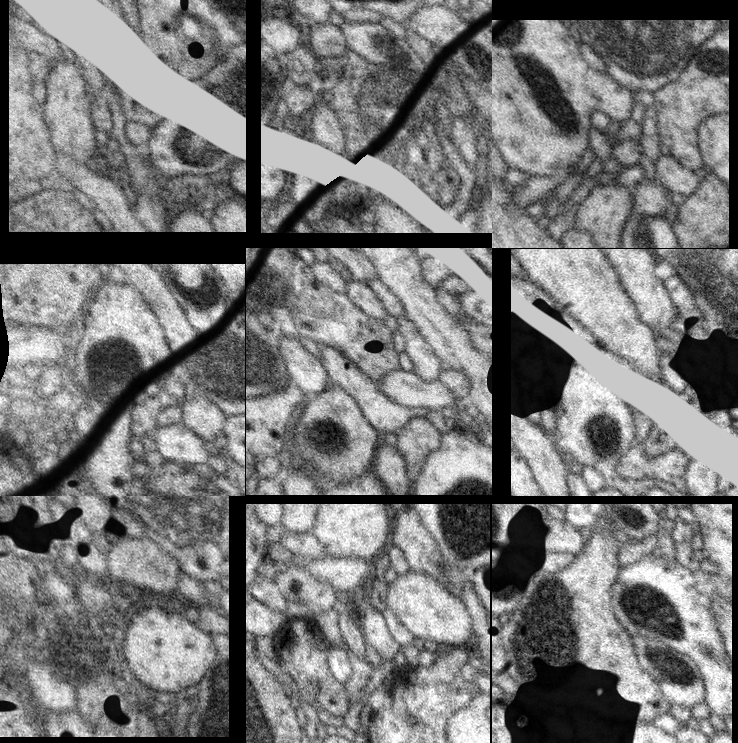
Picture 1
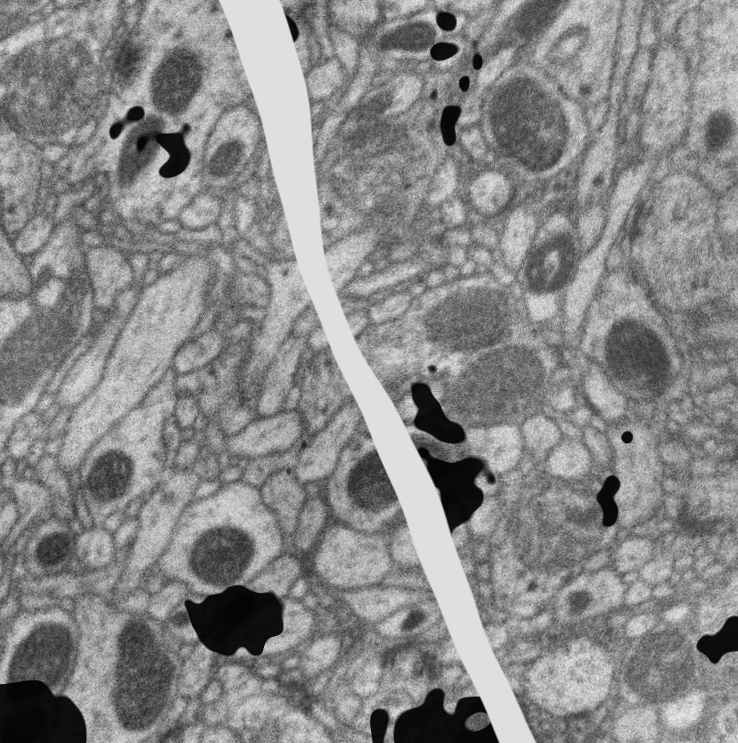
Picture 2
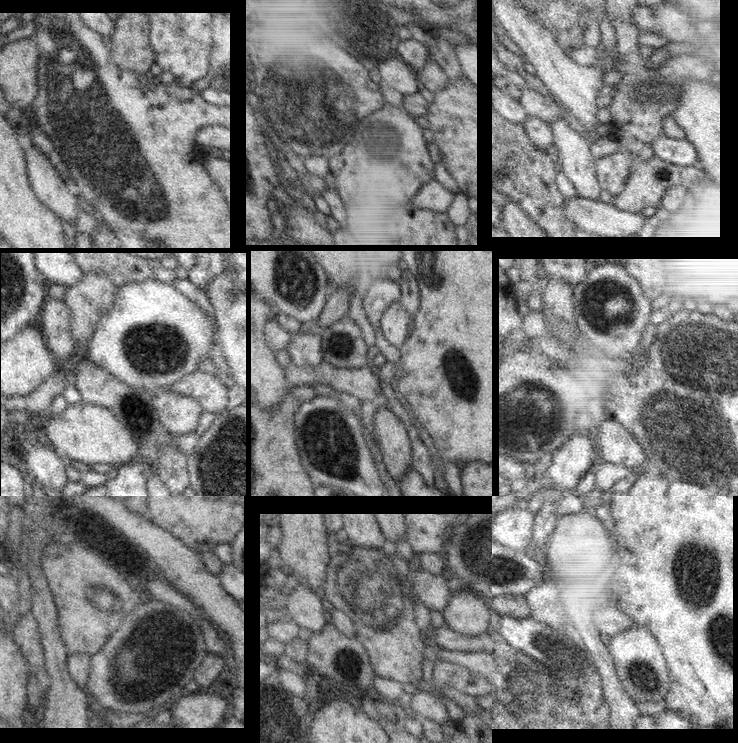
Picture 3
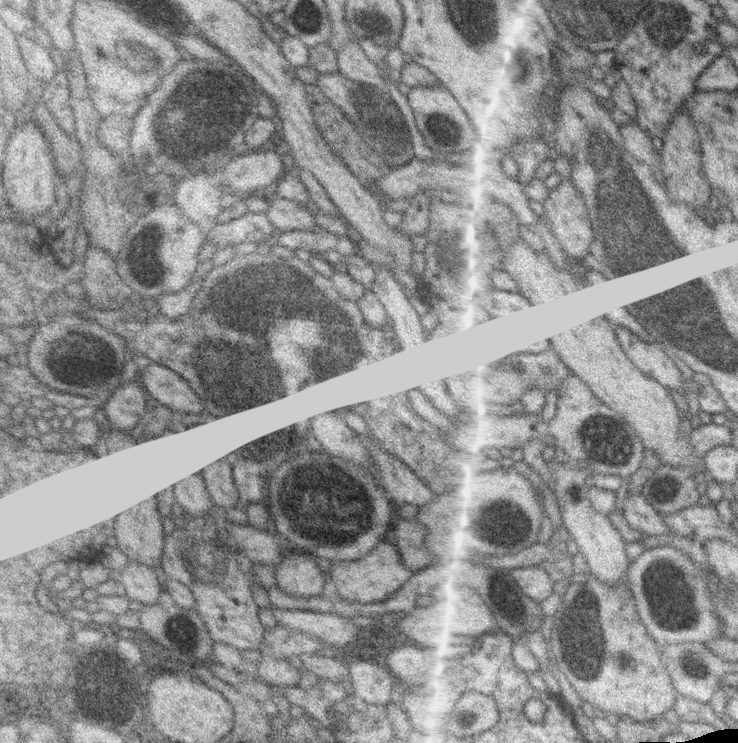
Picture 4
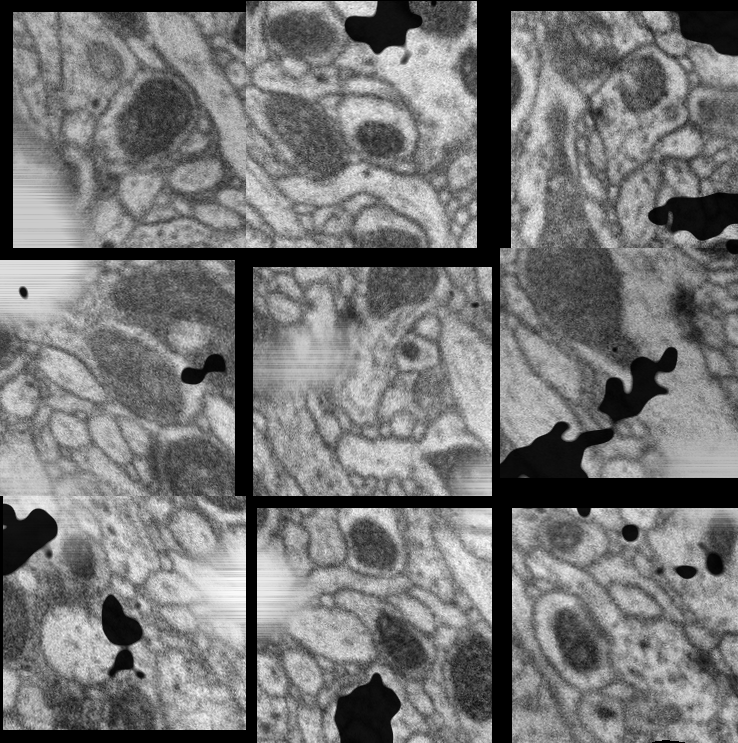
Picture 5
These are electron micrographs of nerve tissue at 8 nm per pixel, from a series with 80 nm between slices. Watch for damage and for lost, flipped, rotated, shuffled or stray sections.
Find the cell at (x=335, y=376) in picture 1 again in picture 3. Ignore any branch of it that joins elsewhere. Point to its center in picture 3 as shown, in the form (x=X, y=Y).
(x=56, y=262)

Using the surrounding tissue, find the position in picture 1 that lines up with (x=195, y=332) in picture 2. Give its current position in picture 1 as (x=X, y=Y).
(x=536, y=283)

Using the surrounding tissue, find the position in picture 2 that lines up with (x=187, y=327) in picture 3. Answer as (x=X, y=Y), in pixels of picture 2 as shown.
(x=197, y=531)

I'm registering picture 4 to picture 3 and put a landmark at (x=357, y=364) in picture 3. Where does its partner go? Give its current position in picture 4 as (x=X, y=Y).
(x=685, y=502)

